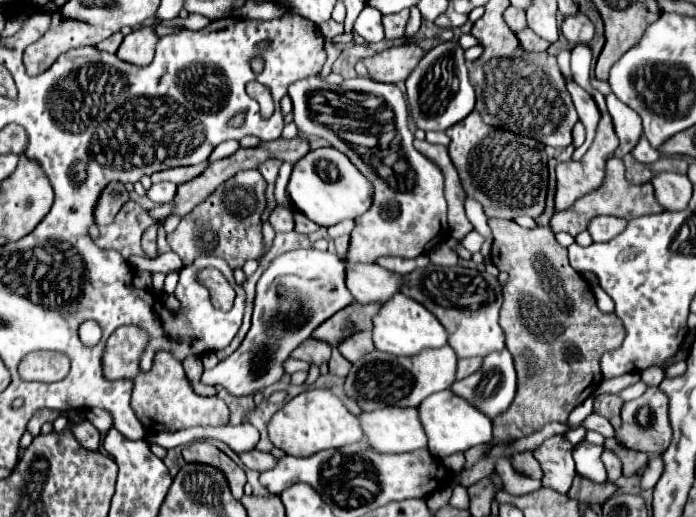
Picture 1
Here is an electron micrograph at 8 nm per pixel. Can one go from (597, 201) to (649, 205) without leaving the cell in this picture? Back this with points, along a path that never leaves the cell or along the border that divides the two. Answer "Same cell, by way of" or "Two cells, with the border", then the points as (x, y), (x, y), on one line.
Same cell, by way of (623, 195)

